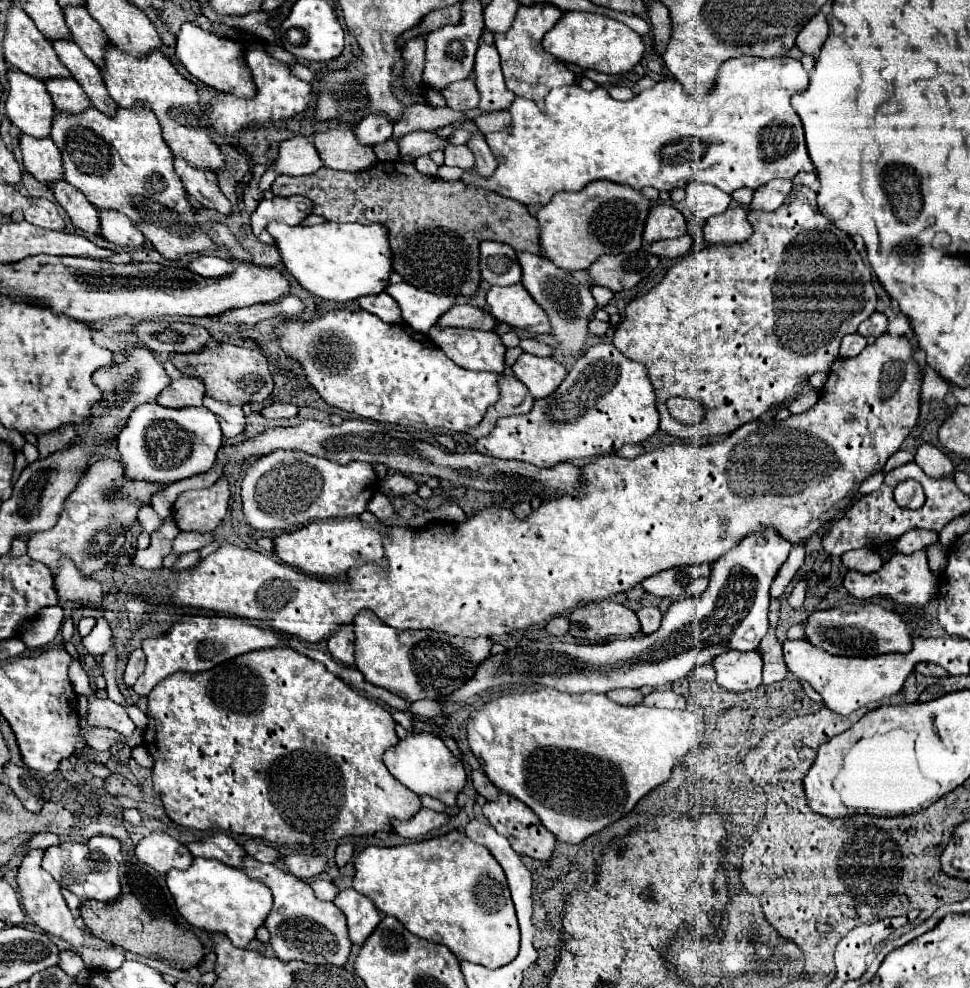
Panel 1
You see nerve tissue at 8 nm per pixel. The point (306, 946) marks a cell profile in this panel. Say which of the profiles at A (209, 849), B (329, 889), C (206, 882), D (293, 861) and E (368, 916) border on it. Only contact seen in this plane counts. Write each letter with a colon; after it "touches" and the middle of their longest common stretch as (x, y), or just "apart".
A: touches (244, 862)
B: touches (317, 896)
C: touches (267, 888)
D: touches (296, 876)
E: touches (346, 922)

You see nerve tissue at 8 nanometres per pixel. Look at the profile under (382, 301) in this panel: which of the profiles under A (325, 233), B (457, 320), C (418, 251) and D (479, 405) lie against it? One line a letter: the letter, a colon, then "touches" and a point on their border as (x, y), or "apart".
A: touches (371, 294)
B: apart
C: apart
D: touches (378, 316)

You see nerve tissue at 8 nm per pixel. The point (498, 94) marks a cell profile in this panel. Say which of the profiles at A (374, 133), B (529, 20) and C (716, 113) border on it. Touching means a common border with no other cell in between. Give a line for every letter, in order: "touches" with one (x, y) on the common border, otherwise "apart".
A: apart
B: touches (502, 72)
C: touches (511, 101)

